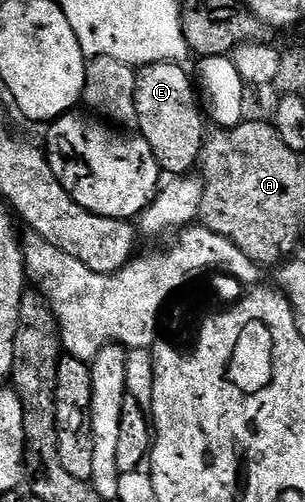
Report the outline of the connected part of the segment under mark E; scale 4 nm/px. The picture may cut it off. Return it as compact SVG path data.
M153 62L150 66L140 67L135 88L135 112L137 113L136 129L141 137L151 144L151 152L155 152L155 160L162 171L169 176L185 176L189 170L198 165L201 149L205 146L207 137L207 118L203 113L202 103L199 101L199 90L189 79L186 67L179 62Z

